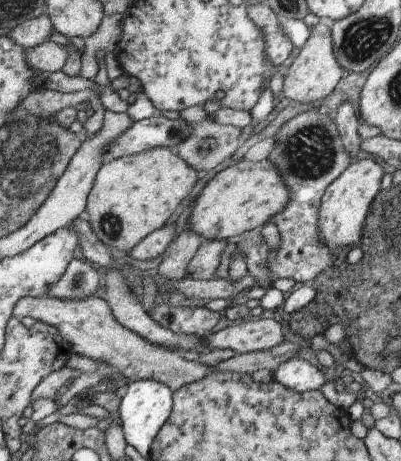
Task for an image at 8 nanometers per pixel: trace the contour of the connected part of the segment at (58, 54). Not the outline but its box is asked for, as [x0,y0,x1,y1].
[24,40,72,72]

